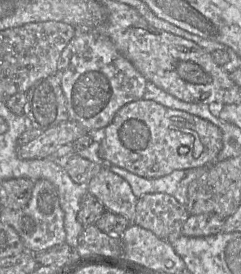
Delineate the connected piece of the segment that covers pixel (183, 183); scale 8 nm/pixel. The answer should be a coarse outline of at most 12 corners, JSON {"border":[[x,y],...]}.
{"border":[[115,165],[134,195],[165,193],[187,206],[188,188],[208,166],[144,178]]}

